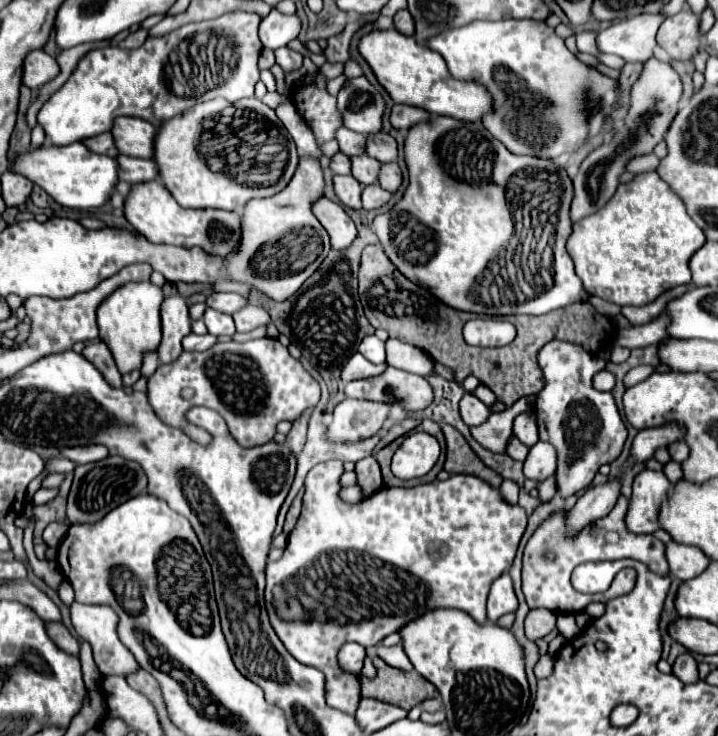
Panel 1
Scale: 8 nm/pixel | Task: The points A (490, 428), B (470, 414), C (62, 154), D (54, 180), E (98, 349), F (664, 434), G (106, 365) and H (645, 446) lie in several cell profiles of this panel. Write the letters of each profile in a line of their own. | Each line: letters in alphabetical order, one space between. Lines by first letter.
A
B
C D
E G
F H

